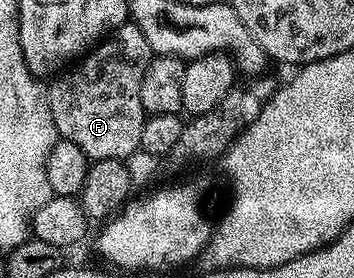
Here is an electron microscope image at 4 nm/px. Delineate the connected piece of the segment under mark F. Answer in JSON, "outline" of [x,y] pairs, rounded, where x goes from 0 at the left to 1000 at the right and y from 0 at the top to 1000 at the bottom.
{"outline":[[[353,83],[302,122],[257,187],[229,201],[201,237],[206,248],[195,263],[172,259],[155,281],[161,291],[133,309],[136,381],[161,482],[184,507],[220,514],[220,529],[232,529],[232,543],[260,579],[288,572],[333,579],[362,572],[373,547],[387,547],[395,536],[401,457],[412,432],[395,356],[401,270],[412,270],[412,241],[432,201],[424,155],[412,155],[412,126],[401,126],[401,112],[384,90]]]}

